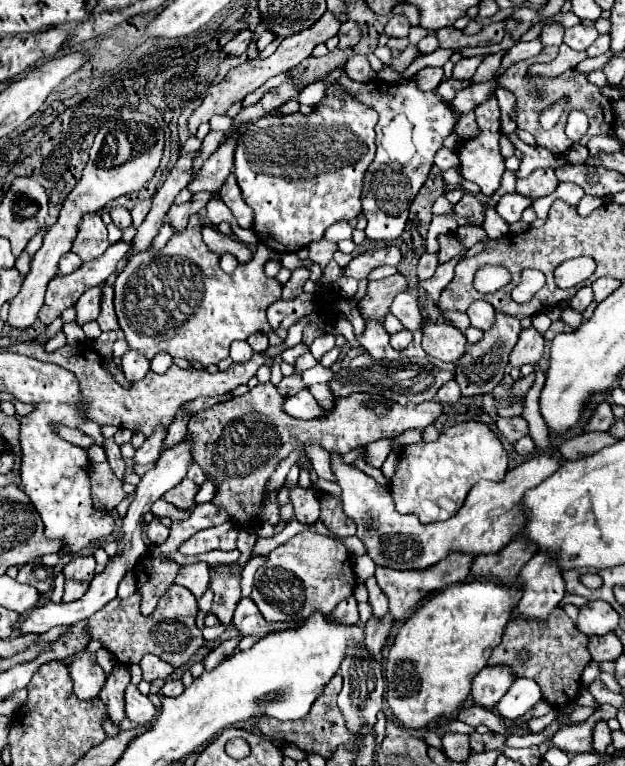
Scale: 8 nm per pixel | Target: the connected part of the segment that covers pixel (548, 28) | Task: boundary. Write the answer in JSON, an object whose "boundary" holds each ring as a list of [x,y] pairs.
{"boundary":[[[557,21],[547,23],[543,27],[541,41],[543,41],[543,45],[561,45],[563,43],[563,25],[559,25]]]}

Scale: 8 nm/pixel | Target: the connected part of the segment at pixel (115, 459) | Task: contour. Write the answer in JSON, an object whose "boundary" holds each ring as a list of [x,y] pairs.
{"boundary":[[[105,439],[105,451],[107,451],[107,461],[113,469],[113,473],[123,479],[123,471],[125,471],[125,461],[121,457],[121,451],[119,451],[119,445],[113,441],[113,439]]]}

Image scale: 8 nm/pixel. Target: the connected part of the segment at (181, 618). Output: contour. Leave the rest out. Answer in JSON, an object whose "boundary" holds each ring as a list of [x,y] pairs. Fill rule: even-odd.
{"boundary":[[[171,585],[167,593],[159,599],[157,609],[149,617],[141,615],[139,595],[135,593],[129,599],[113,599],[99,613],[95,613],[87,621],[87,633],[91,639],[103,643],[103,647],[111,651],[117,663],[121,665],[139,663],[143,655],[155,653],[173,667],[181,667],[203,645],[203,635],[195,625],[197,611],[197,599],[187,593],[187,589],[183,589],[181,585]]]}

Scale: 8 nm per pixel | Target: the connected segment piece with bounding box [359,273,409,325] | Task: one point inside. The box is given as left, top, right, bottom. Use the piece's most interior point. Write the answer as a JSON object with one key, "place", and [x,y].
{"place":[374,307]}

